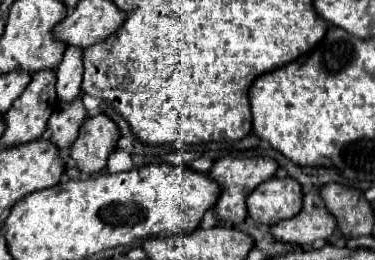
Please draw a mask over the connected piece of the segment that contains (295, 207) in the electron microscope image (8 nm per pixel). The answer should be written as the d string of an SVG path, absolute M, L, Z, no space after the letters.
M271 178L263 182L249 198L249 218L256 224L273 226L289 220L301 212L303 192L301 184L293 178Z

